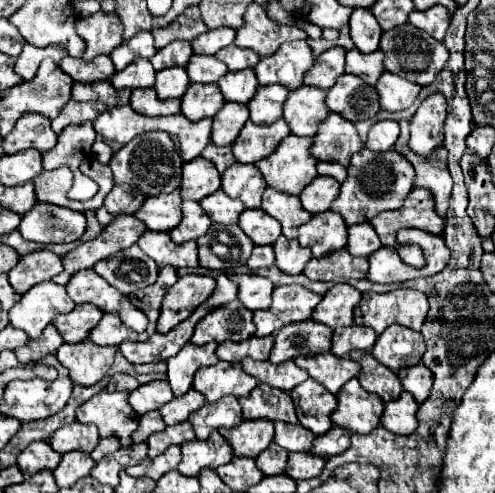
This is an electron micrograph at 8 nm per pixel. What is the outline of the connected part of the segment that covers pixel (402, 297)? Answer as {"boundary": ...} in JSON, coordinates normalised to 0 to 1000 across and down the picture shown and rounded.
{"boundary":[[[804,584],[780,596],[739,592],[715,629],[715,657],[747,661],[760,677],[772,677],[792,657],[844,673],[861,653],[861,633],[865,604],[848,588]]]}

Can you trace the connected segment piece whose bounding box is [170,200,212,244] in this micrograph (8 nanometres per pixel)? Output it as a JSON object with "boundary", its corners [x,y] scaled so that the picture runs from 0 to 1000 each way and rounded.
{"boundary":[[[376,406],[368,414],[368,450],[343,467],[343,483],[356,495],[396,487],[404,483],[404,475],[416,475],[424,454],[428,446],[420,442],[420,434],[412,434],[412,426],[404,426],[404,414]]]}

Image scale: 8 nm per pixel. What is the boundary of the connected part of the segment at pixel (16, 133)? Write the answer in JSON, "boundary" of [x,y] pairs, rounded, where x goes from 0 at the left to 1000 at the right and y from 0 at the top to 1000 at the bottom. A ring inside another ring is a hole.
{"boundary":[[[48,231],[28,264],[8,280],[12,312],[32,312],[53,300],[77,300],[81,308],[101,304],[113,292],[113,272],[101,260],[101,243],[85,231]]]}

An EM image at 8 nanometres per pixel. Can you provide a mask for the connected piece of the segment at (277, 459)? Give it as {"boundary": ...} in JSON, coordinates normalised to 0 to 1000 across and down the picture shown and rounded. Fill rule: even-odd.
{"boundary":[[[549,897],[549,905],[541,905],[541,913],[533,913],[533,921],[521,921],[517,945],[537,966],[554,966],[554,961],[570,961],[574,957],[578,933],[582,933],[582,917]]]}

